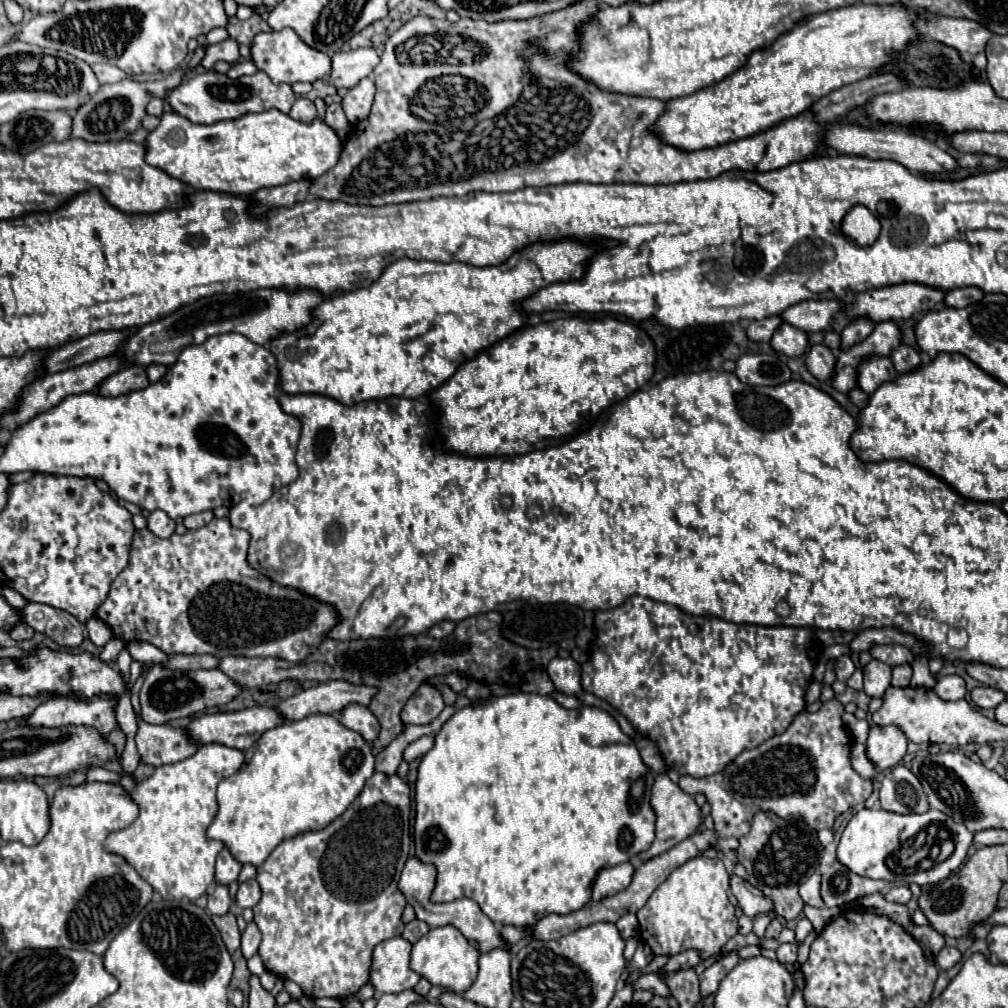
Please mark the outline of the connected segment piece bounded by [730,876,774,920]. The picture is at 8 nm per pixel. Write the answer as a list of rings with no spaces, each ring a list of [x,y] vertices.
[[[732,876],[730,878],[730,888],[732,888],[732,894],[736,896],[742,912],[754,920],[758,914],[772,914],[774,908],[772,908],[772,900],[764,894],[760,894],[758,888],[754,888],[750,882],[738,878],[738,876]]]

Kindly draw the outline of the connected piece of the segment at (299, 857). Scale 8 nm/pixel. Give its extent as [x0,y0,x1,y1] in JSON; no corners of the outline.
[254,772,410,998]

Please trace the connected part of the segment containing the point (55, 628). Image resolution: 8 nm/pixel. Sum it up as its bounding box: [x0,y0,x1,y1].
[22,604,84,648]

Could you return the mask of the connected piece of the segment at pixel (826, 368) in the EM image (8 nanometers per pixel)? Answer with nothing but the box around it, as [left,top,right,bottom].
[806,344,836,380]

